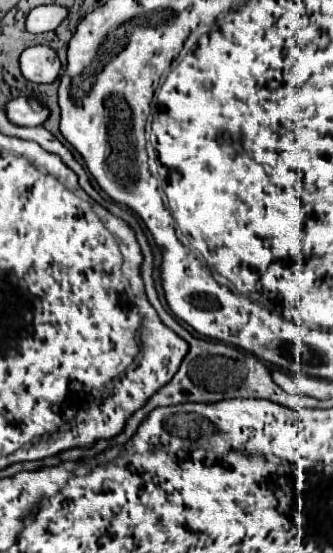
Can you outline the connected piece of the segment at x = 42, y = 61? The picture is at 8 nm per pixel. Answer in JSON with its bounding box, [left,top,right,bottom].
[21,46,61,84]

